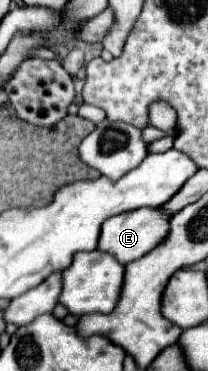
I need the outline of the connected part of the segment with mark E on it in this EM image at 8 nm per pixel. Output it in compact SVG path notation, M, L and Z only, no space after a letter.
M141 207L135 211L115 215L103 223L97 249L115 255L121 263L127 265L131 261L141 259L149 251L153 251L169 235L169 221L171 221L171 215L163 207Z

